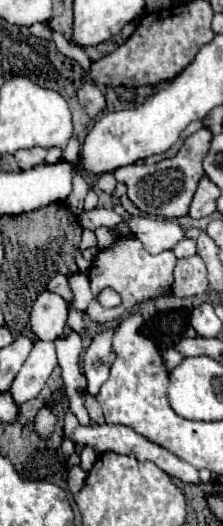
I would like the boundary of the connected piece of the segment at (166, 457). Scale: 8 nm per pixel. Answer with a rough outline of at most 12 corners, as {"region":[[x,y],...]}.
{"region":[[65,412],[63,432],[97,454],[117,452],[155,462],[181,482],[199,484],[197,470],[167,448],[121,424],[81,426]]}

